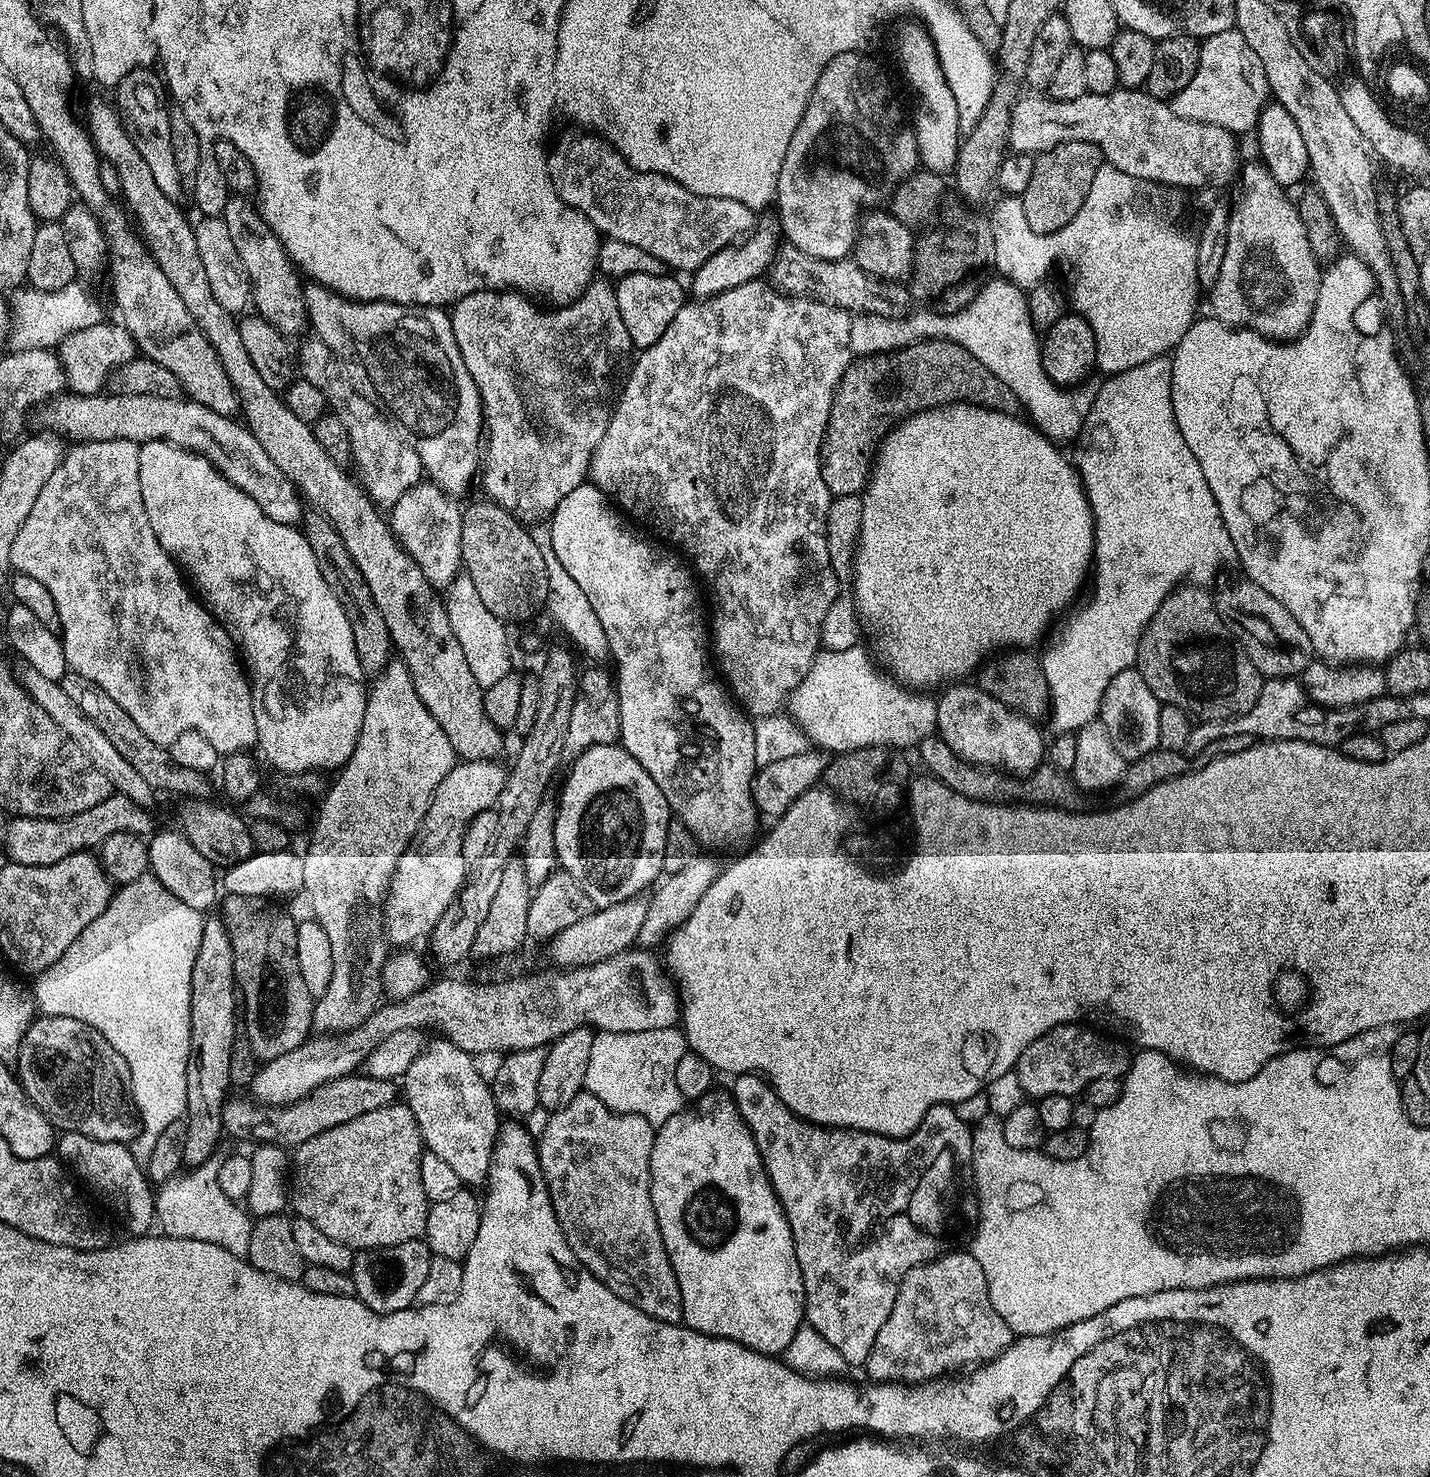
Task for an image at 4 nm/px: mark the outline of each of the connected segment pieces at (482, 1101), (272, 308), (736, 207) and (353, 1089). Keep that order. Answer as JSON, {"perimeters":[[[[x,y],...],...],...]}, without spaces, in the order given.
{"perimeters":[[[[438,1038],[427,1045],[423,1052],[410,1062],[410,1070],[402,1077],[402,1100],[407,1104],[418,1122],[420,1137],[429,1152],[438,1154],[458,1173],[461,1185],[483,1185],[488,1179],[488,1167],[492,1165],[492,1152],[496,1149],[496,1138],[502,1127],[502,1113],[496,1107],[496,1099],[486,1076],[476,1069],[473,1053],[459,1048],[453,1040]]],[[[232,194],[226,202],[222,219],[226,222],[226,230],[230,230],[234,250],[238,250],[238,258],[242,258],[242,266],[252,283],[252,304],[255,311],[281,334],[295,338],[303,328],[309,327],[301,273],[286,254],[274,230],[266,226],[260,217],[259,207],[248,200],[251,199],[247,195]]],[[[580,135],[584,136],[558,141],[556,148],[554,144],[548,154],[548,173],[550,182],[554,182],[558,198],[562,198],[568,208],[586,214],[586,218],[594,222],[601,237],[638,246],[660,259],[669,269],[677,268],[672,270],[692,274],[712,255],[747,237],[756,228],[758,216],[750,206],[742,206],[742,202],[734,202],[734,198],[699,196],[657,172],[638,172],[631,168],[620,156],[620,152],[603,136]]],[[[353,1074],[326,1082],[293,1104],[262,1104],[245,1096],[225,1099],[222,1110],[224,1132],[240,1140],[253,1136],[260,1144],[276,1144],[285,1150],[295,1150],[302,1142],[314,1138],[314,1134],[322,1134],[342,1122],[350,1122],[350,1118],[370,1114],[370,1110],[382,1110],[397,1103],[398,1084],[396,1080]]]]}

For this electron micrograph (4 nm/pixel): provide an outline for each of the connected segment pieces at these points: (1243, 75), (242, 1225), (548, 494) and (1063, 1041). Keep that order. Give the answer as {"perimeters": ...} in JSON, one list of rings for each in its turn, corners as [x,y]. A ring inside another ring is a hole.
{"perimeters":[[[[1233,27],[1207,37],[1201,43],[1198,70],[1194,78],[1190,78],[1190,86],[1172,97],[1170,103],[1173,112],[1182,118],[1222,126],[1227,132],[1241,134],[1251,133],[1259,125],[1260,115],[1269,100],[1266,70],[1246,38]]],[[[213,1158],[161,1183],[154,1192],[155,1223],[158,1228],[160,1224],[159,1231],[163,1235],[210,1242],[214,1246],[222,1246],[222,1250],[230,1250],[230,1254],[247,1257],[254,1220],[237,1201],[226,1198],[222,1186],[218,1186],[219,1169],[220,1160]]],[[[593,279],[592,283],[589,284],[588,289],[585,290],[585,292],[583,292],[583,294],[579,296],[573,304],[566,304],[557,307],[555,310],[548,310],[552,312],[540,312],[539,306],[541,307],[533,297],[523,292],[515,290],[489,290],[486,292],[466,294],[466,298],[459,300],[450,312],[452,318],[452,329],[454,330],[454,342],[458,342],[458,350],[462,354],[462,362],[466,362],[466,370],[470,370],[470,378],[474,378],[474,382],[478,386],[478,390],[480,391],[480,401],[484,407],[484,431],[486,433],[486,439],[482,444],[482,480],[484,476],[484,492],[493,500],[494,503],[497,504],[498,507],[500,507],[497,509],[503,510],[508,514],[521,514],[520,512],[525,512],[528,516],[536,516],[539,512],[550,514],[556,509],[558,502],[562,502],[562,498],[566,498],[566,494],[570,494],[570,490],[574,490],[579,486],[579,484],[585,483],[586,477],[589,475],[592,467],[592,455],[594,454],[594,450],[598,450],[598,442],[602,442],[602,436],[606,434],[606,428],[610,422],[610,418],[612,417],[613,405],[611,403],[604,404],[608,399],[611,401],[614,396],[614,388],[612,392],[612,371],[615,370],[616,363],[618,363],[619,360],[627,354],[627,352],[631,353],[633,351],[632,339],[630,338],[630,334],[626,334],[626,325],[622,322],[622,314],[618,314],[618,298],[616,297],[616,289],[607,279]]],[[[1080,1022],[1059,1024],[1026,1046],[1016,1063],[1014,1077],[1028,1098],[1039,1098],[1046,1094],[1075,1097],[1076,1092],[1087,1090],[1094,1078],[1123,1077],[1132,1066],[1133,1053],[1128,1052],[1127,1047],[1129,1045],[1123,1039],[1113,1038],[1095,1027]]]]}

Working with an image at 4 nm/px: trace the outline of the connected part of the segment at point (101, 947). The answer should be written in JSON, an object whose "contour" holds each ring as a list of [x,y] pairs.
{"contour":[[[151,874],[139,876],[134,882],[123,885],[113,895],[106,910],[102,910],[102,914],[98,914],[98,918],[94,918],[94,922],[90,922],[90,926],[86,926],[82,934],[78,934],[70,950],[66,950],[62,958],[54,962],[54,966],[39,973],[37,980],[40,981],[37,982],[36,988],[34,987],[34,999],[43,1015],[78,1018],[78,1022],[86,1022],[86,1026],[94,1026],[94,1030],[98,1030],[98,1034],[102,1034],[102,1038],[106,1038],[106,1042],[110,1042],[110,1046],[114,1046],[114,1050],[118,1050],[118,1054],[126,1058],[128,1075],[134,1081],[130,1088],[130,1100],[138,1113],[141,1127],[136,1139],[131,1141],[130,1147],[134,1158],[141,1162],[147,1162],[150,1158],[160,1134],[171,1124],[185,1119],[186,1066],[190,1058],[190,978],[194,970],[194,958],[198,958],[198,946],[202,942],[202,926],[205,919],[205,913],[194,910],[194,906],[186,906],[186,902],[180,901],[179,898],[174,898],[174,894],[170,894],[170,890],[166,890],[166,886],[162,886],[162,882],[158,882],[155,876]]]}

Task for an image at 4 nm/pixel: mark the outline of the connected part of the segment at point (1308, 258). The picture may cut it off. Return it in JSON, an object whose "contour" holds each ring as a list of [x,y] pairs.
{"contour":[[[1245,163],[1242,168],[1244,197],[1237,202],[1236,213],[1233,211],[1228,218],[1226,254],[1223,255],[1217,282],[1210,290],[1211,315],[1234,328],[1248,328],[1251,332],[1262,334],[1267,340],[1287,342],[1302,335],[1311,321],[1320,297],[1322,268],[1310,246],[1306,226],[1293,197],[1292,200],[1288,197],[1289,193],[1281,188],[1263,163],[1255,163]]]}

